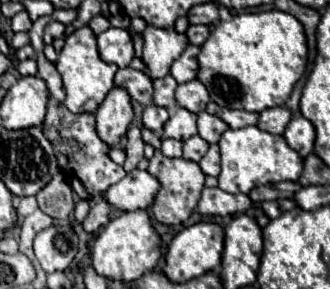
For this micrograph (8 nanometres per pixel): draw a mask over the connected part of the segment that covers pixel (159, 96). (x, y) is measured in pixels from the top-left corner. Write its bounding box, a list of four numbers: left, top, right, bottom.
[153,76,177,108]

